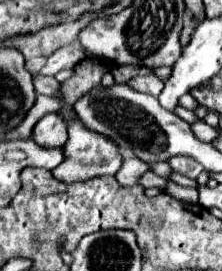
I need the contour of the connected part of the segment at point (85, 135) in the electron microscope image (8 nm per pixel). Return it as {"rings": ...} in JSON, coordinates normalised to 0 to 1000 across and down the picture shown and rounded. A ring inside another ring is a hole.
{"rings":[[[279,395],[261,424],[306,461],[306,520],[288,535],[288,594],[252,624],[234,624],[234,646],[252,661],[270,661],[279,675],[333,675],[333,668],[387,668],[387,661],[459,653],[459,646],[523,646],[541,631],[559,587],[541,572],[541,542],[495,506],[468,506],[441,483],[387,476],[378,454],[342,432],[324,395]]]}

